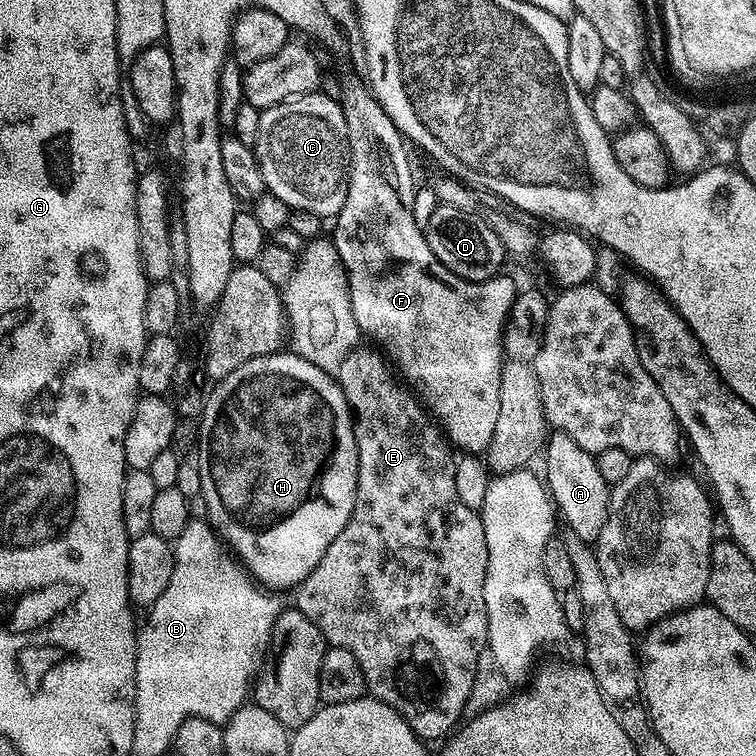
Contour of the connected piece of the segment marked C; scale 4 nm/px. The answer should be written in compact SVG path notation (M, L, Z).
M323 91L311 92L309 96L294 96L273 108L263 109L254 151L265 189L271 195L282 198L289 209L310 210L310 214L318 214L322 218L335 218L342 210L348 193L348 135L343 107L324 95Z

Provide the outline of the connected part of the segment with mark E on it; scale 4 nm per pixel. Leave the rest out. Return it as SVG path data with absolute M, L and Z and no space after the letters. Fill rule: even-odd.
M357 346L350 354L346 354L346 358L342 358L342 366L338 366L338 370L334 374L336 383L344 392L348 409L352 411L356 429L356 445L358 446L356 505L342 534L338 534L338 538L334 538L334 542L330 542L330 546L322 554L318 566L314 566L314 570L310 570L308 577L295 589L294 606L302 614L306 614L306 618L310 618L316 623L318 630L322 630L324 639L328 641L329 645L349 648L354 654L354 658L358 658L358 666L362 666L367 691L375 699L390 705L421 740L433 742L432 740L441 739L440 741L443 741L461 723L460 716L465 715L467 699L470 696L470 690L473 689L479 652L486 647L488 642L488 615L484 597L484 583L488 573L486 530L483 522L480 521L479 511L464 505L462 498L458 498L458 490L454 490L456 460L448 453L450 444L443 431L434 423L433 417L426 411L423 403L397 379L389 361L375 347L364 347Z

